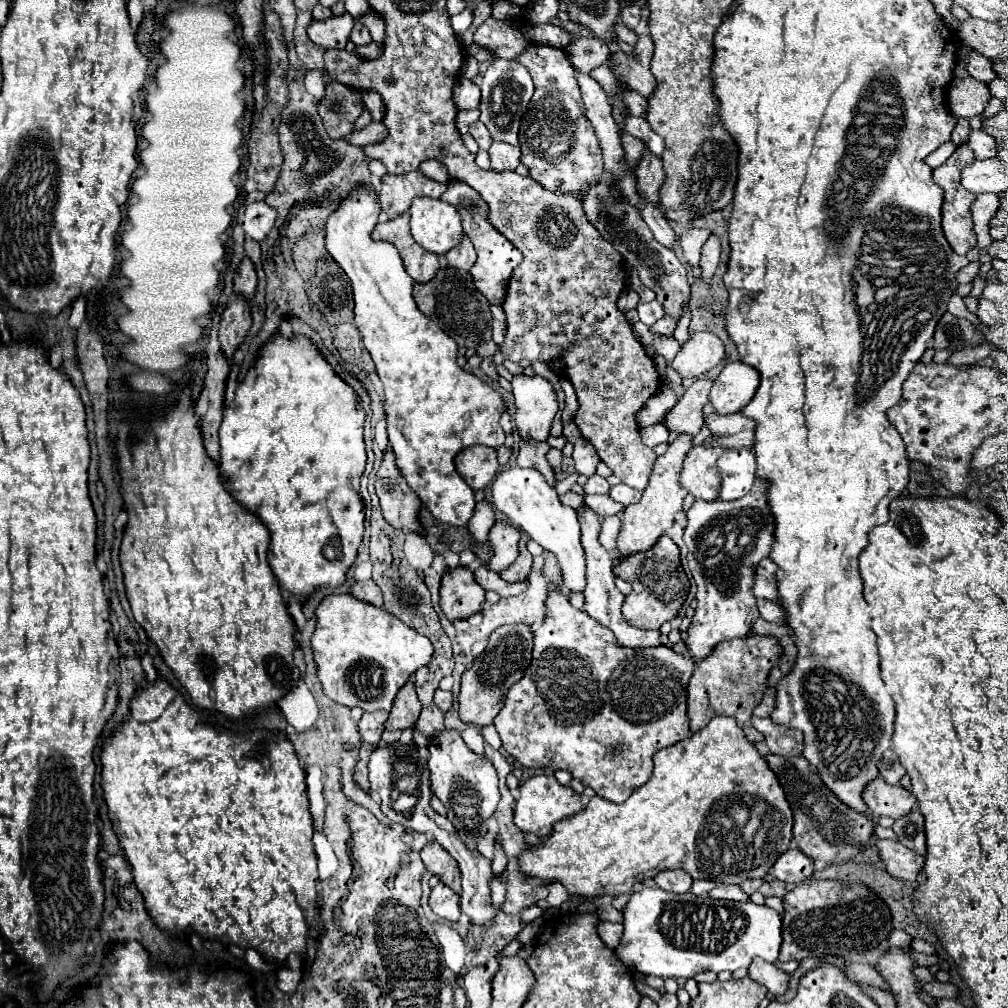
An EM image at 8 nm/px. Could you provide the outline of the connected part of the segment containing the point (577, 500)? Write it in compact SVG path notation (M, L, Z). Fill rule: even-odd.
M566 492L564 496L560 496L560 500L564 502L564 504L568 504L568 506L572 506L576 512L580 512L586 504L584 504L584 496L580 496L580 494L576 494L576 492Z

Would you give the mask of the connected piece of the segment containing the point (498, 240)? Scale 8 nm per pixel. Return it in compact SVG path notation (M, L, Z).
M450 180L448 190L442 194L442 200L456 206L456 210L460 212L460 218L462 218L464 232L470 236L470 240L476 248L478 258L476 258L474 266L470 268L470 274L474 278L474 286L488 298L490 304L500 306L504 302L504 296L506 296L506 286L508 286L510 274L512 274L514 266L518 266L522 260L520 252L508 240L504 240L504 236L494 232L496 228L492 228L492 224L488 224L488 220L486 220L488 206L484 204L484 200L480 198L480 194L476 190L468 188L468 184L464 184L460 180Z

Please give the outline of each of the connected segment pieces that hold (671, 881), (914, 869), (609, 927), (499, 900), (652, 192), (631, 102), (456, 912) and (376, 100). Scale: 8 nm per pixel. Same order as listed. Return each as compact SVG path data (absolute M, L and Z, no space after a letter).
M684 870L660 872L660 876L656 876L654 882L658 888L662 888L666 892L674 892L674 894L684 894L692 888L692 878Z
M878 840L880 858L886 866L886 872L898 880L904 882L916 882L916 876L920 874L924 866L924 858L916 852L908 850L900 842L894 840Z
M600 922L598 924L598 934L608 944L610 950L614 950L622 938L622 924L612 924L612 922Z
M500 878L490 880L490 888L492 888L492 904L494 904L496 908L502 908L504 898L506 898L506 888L500 884Z
M648 148L636 166L636 178L638 178L638 192L646 200L658 204L658 188L662 184L664 172L662 172L662 160L660 156L652 154Z
M630 88L624 92L624 104L628 106L628 110L630 110L634 116L644 116L646 106L648 106L648 102L644 100L644 96L634 94Z
M438 882L436 888L432 888L430 908L442 920L458 922L458 918L460 918L460 906L458 906L458 902L460 902L460 896L456 892L452 892L448 886Z
M366 92L362 98L364 98L364 106L366 106L366 110L370 112L372 120L380 122L382 116L384 116L384 104L382 104L380 94L376 94L376 92Z

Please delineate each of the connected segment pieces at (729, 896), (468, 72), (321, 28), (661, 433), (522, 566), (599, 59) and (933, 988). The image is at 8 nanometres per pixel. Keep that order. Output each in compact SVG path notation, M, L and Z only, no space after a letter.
M718 884L712 892L712 898L720 898L720 900L732 900L732 902L748 902L750 898L742 892L740 886L736 884Z
M466 56L462 62L462 74L468 80L474 80L478 76L478 60L474 56Z
M344 14L344 16L332 16L328 20L312 20L312 24L308 26L308 38L322 48L336 48L336 50L344 50L346 42L350 38L350 30L352 30L352 16Z
M656 424L656 426L648 426L648 428L642 428L642 442L650 448L666 442L670 436L670 432L664 428L664 424Z
M522 532L522 538L520 538L520 556L516 558L516 562L504 570L500 576L506 580L506 582L524 582L528 572L530 572L530 566L532 566L532 554L528 552L526 548L526 542L528 542L528 534Z
M582 38L570 42L564 48L564 52L568 52L572 66L582 74L590 74L594 68L606 64L610 56L608 44L604 40L582 40Z
M932 982L932 984L922 984L920 990L926 990L934 998L958 998L960 992L954 984L942 984L942 982Z

